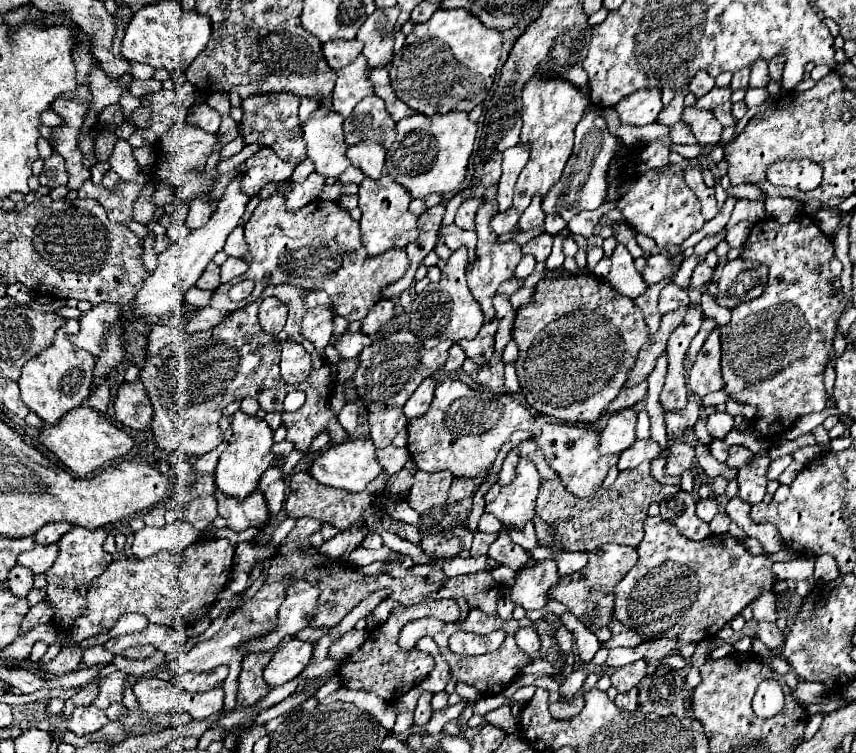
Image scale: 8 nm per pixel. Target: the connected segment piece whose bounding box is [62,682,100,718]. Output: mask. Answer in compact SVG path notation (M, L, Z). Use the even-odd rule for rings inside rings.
M94 682L94 684L82 686L82 688L72 696L72 698L68 698L68 700L66 700L66 704L64 704L64 710L62 710L64 718L70 718L70 714L72 714L72 710L74 710L74 708L92 704L92 700L94 700L94 696L96 696L96 692L98 692L98 684L100 684L100 682Z

